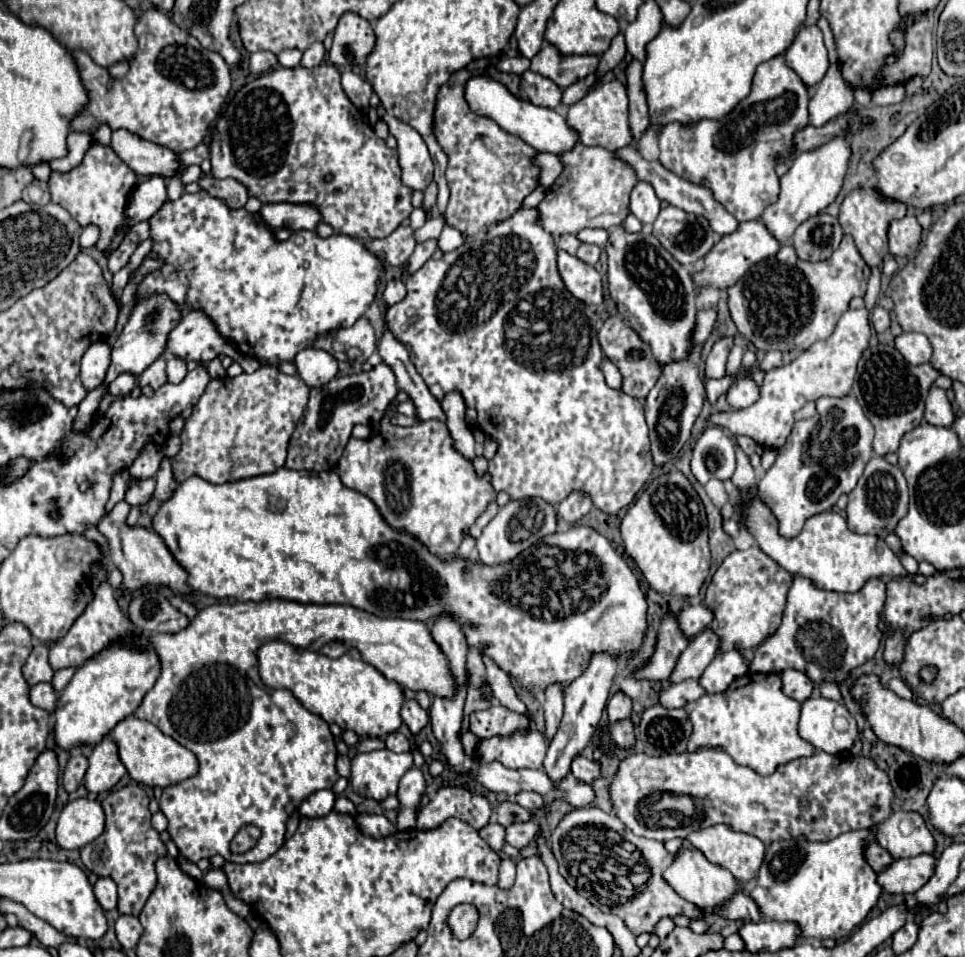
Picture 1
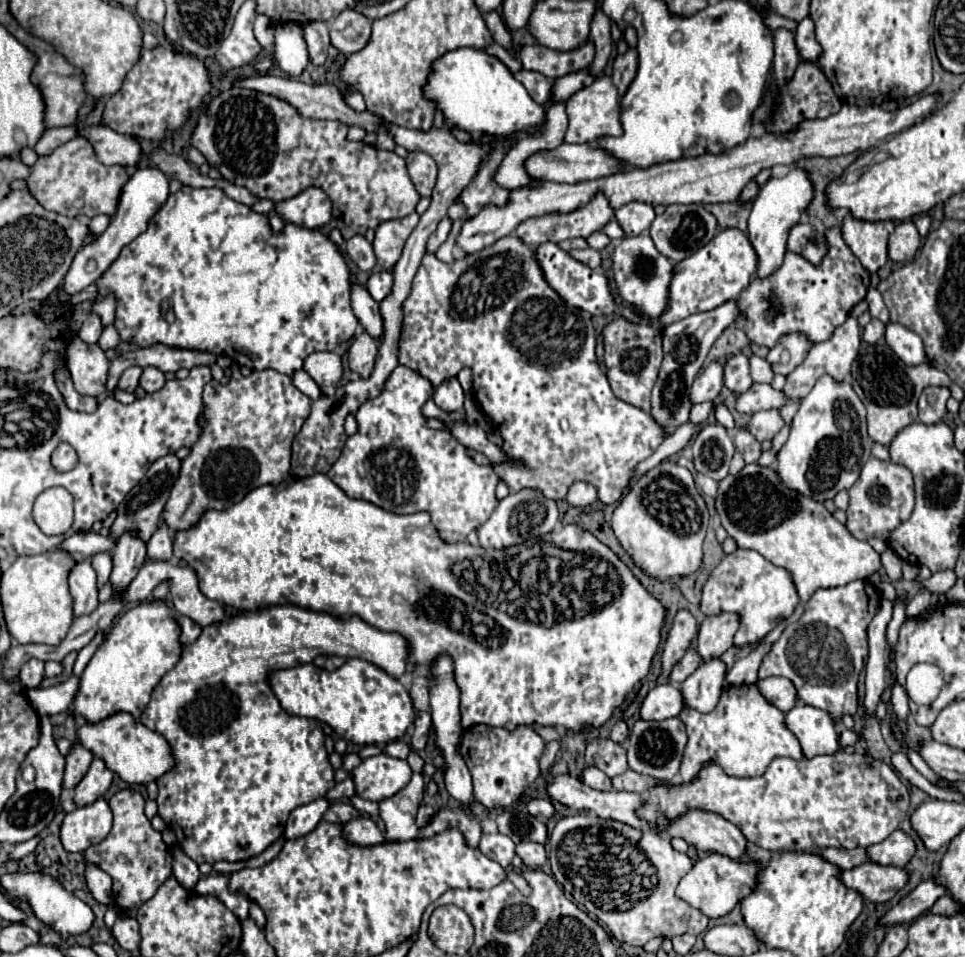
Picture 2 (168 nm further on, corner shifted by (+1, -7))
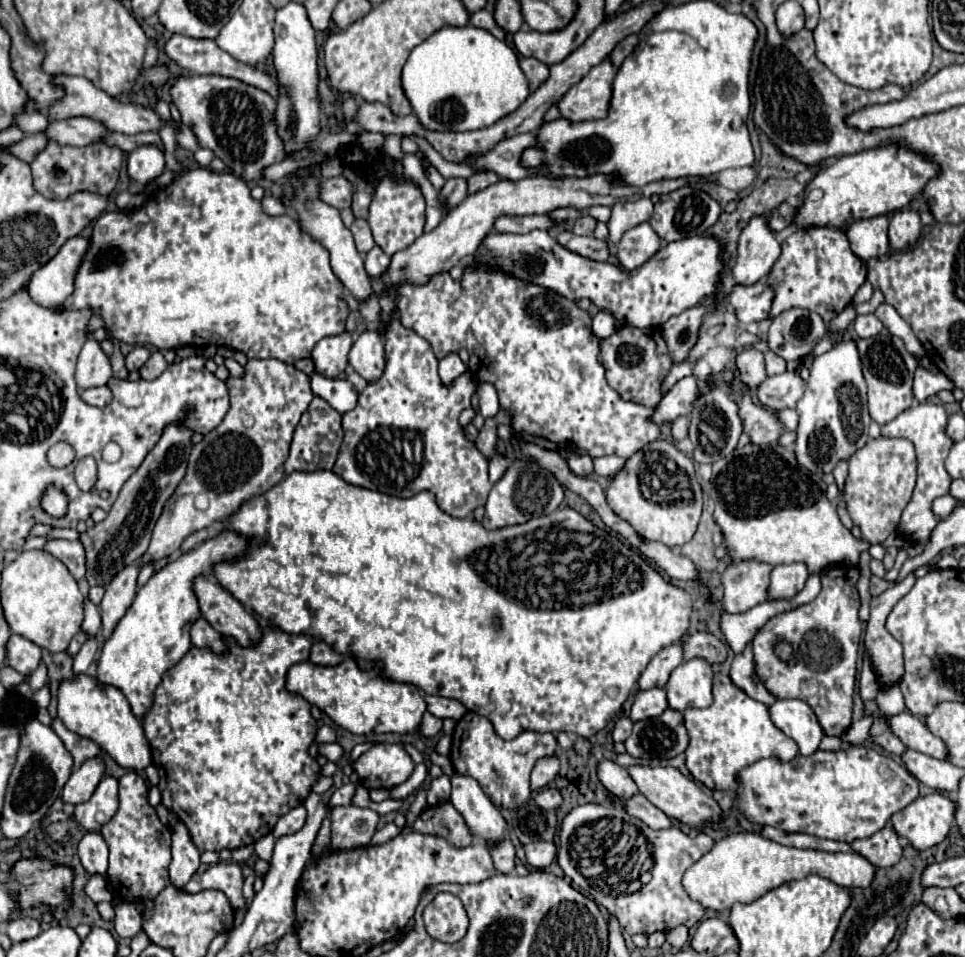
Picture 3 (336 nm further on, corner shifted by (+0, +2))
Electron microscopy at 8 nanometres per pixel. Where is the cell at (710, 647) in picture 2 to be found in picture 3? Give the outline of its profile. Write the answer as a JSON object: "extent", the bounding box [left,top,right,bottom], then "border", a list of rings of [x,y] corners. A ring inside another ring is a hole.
{"extent":[722,561,772,613],"border":[[[742,561],[726,565],[722,571],[724,599],[722,609],[728,613],[742,613],[762,603],[768,597],[768,573],[772,565],[758,561]]]}

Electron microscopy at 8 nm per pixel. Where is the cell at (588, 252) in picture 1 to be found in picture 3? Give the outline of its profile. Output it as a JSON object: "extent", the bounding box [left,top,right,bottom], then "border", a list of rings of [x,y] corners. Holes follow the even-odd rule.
{"extent":[558,231,608,261],"border":[[[562,231],[558,235],[558,243],[582,257],[594,259],[594,261],[606,261],[608,259],[608,243],[600,241],[596,237],[580,237],[572,231]]]}

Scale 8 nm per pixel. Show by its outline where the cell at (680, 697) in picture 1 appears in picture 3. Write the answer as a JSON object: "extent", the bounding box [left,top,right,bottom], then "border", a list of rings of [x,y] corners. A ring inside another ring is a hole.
{"extent":[630,687,668,721],"border":[[[662,687],[638,691],[634,705],[630,709],[630,719],[632,721],[652,719],[652,717],[658,717],[660,713],[664,713],[666,707],[668,707],[668,701],[666,701],[666,691]]]}

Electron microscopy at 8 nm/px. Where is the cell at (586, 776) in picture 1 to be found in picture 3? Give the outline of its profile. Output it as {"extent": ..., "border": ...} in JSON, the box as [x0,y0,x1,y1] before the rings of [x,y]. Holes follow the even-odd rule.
{"extent":[598,761,638,799],"border":[[[602,761],[598,765],[598,779],[610,793],[614,793],[620,799],[628,799],[638,793],[636,783],[628,777],[628,771],[612,761]]]}

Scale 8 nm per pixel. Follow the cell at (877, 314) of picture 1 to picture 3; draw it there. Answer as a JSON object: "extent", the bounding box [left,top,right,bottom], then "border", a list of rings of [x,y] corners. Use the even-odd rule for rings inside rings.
{"extent":[854,315,882,339],"border":[[[858,315],[854,321],[854,331],[858,333],[860,339],[868,339],[874,337],[882,331],[882,321],[876,315]]]}

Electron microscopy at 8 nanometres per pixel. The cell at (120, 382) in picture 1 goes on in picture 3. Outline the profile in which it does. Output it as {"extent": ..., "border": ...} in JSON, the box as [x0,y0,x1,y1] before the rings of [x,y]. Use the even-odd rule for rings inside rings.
{"extent":[126,347,150,371],"border":[[[134,347],[134,349],[126,355],[126,367],[128,367],[128,371],[140,369],[140,367],[146,363],[148,357],[150,357],[150,351],[148,351],[146,347]]]}

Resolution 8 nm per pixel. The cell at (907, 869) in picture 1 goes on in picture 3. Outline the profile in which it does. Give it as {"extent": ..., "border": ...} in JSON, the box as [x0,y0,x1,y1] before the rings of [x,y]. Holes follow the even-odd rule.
{"extent":[682,833,874,911],"border":[[[736,833],[714,843],[712,851],[684,873],[682,883],[690,899],[698,901],[704,909],[724,911],[734,903],[752,903],[770,889],[794,879],[802,879],[810,873],[826,877],[842,887],[868,887],[874,877],[874,867],[854,851],[828,853],[816,849],[796,849],[768,841],[758,833]]]}

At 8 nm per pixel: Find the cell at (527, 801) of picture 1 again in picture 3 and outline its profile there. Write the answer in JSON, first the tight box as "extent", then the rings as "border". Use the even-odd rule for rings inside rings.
{"extent":[534,787,562,809],"border":[[[546,787],[542,791],[536,793],[534,801],[542,807],[542,809],[556,809],[562,805],[562,795],[558,789],[552,789],[552,787]]]}

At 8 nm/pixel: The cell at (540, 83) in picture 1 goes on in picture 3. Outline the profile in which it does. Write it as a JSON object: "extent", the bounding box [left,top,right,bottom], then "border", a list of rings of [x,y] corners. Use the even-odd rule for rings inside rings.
{"extent":[520,57,550,91],"border":[[[520,57],[520,67],[522,67],[524,75],[528,77],[530,91],[536,91],[550,75],[550,67],[544,65],[542,61],[536,61],[534,57]]]}

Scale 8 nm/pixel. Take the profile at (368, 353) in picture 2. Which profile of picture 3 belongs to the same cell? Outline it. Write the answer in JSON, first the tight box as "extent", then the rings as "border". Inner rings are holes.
{"extent":[348,331,386,383],"border":[[[364,331],[354,341],[354,345],[352,345],[350,353],[348,353],[348,363],[368,383],[378,381],[382,377],[384,365],[386,365],[384,339],[374,331]]]}

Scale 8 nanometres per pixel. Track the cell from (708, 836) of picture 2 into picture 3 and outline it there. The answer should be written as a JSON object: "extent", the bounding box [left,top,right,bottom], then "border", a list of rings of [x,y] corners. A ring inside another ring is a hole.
{"extent":[626,765,722,827],"border":[[[632,765],[626,769],[628,775],[634,779],[634,783],[638,785],[640,793],[652,803],[656,805],[660,811],[664,811],[670,819],[676,819],[680,823],[686,823],[690,827],[700,827],[704,821],[718,821],[722,811],[720,805],[706,795],[700,785],[696,781],[692,781],[690,777],[682,775],[678,769],[674,767],[648,767],[648,765]]]}

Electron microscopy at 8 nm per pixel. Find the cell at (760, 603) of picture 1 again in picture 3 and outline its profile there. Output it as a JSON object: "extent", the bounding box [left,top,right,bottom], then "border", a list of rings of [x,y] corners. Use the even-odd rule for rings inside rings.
{"extent":[768,563,808,599],"border":[[[804,563],[776,565],[770,575],[768,599],[790,599],[794,597],[808,579],[808,567]]]}

